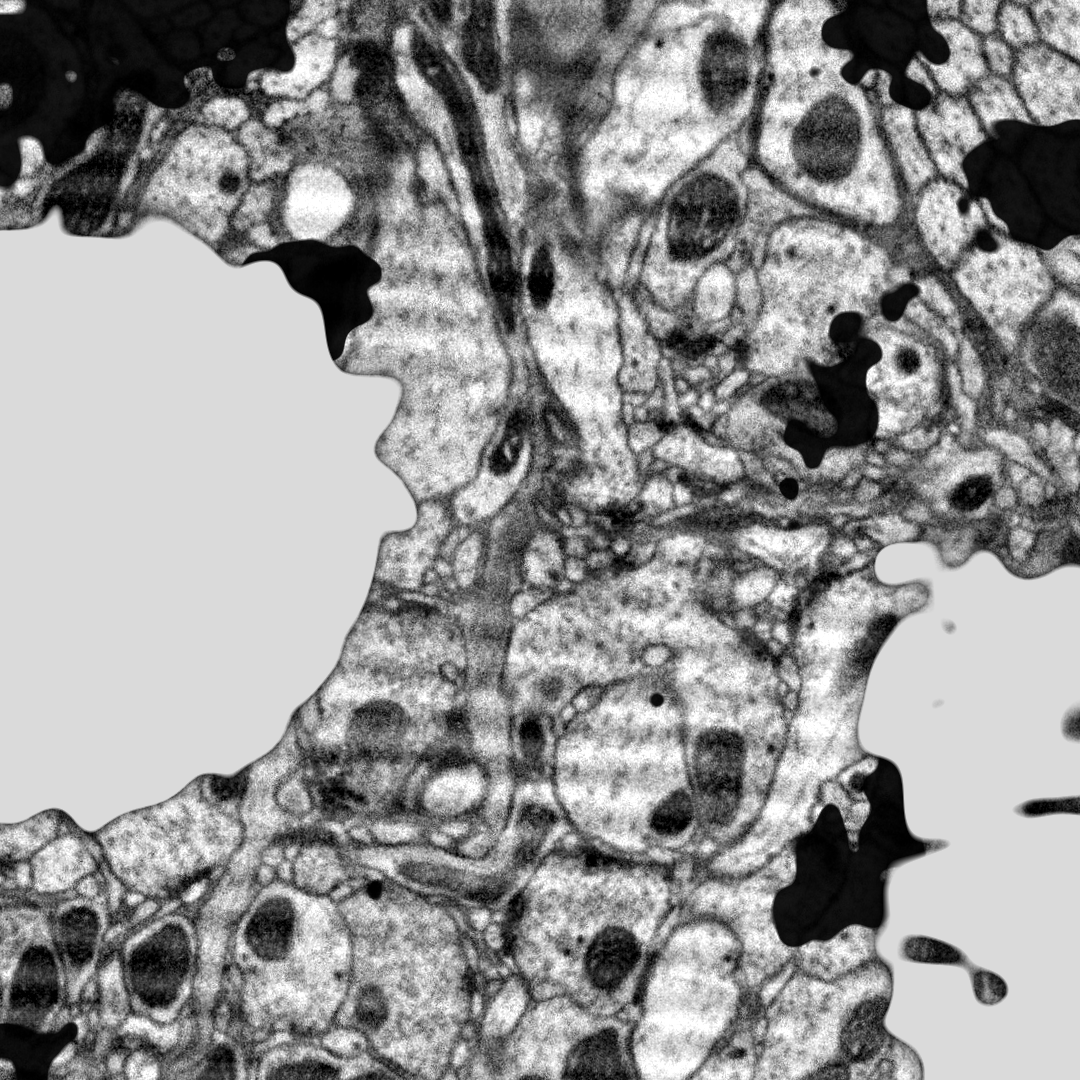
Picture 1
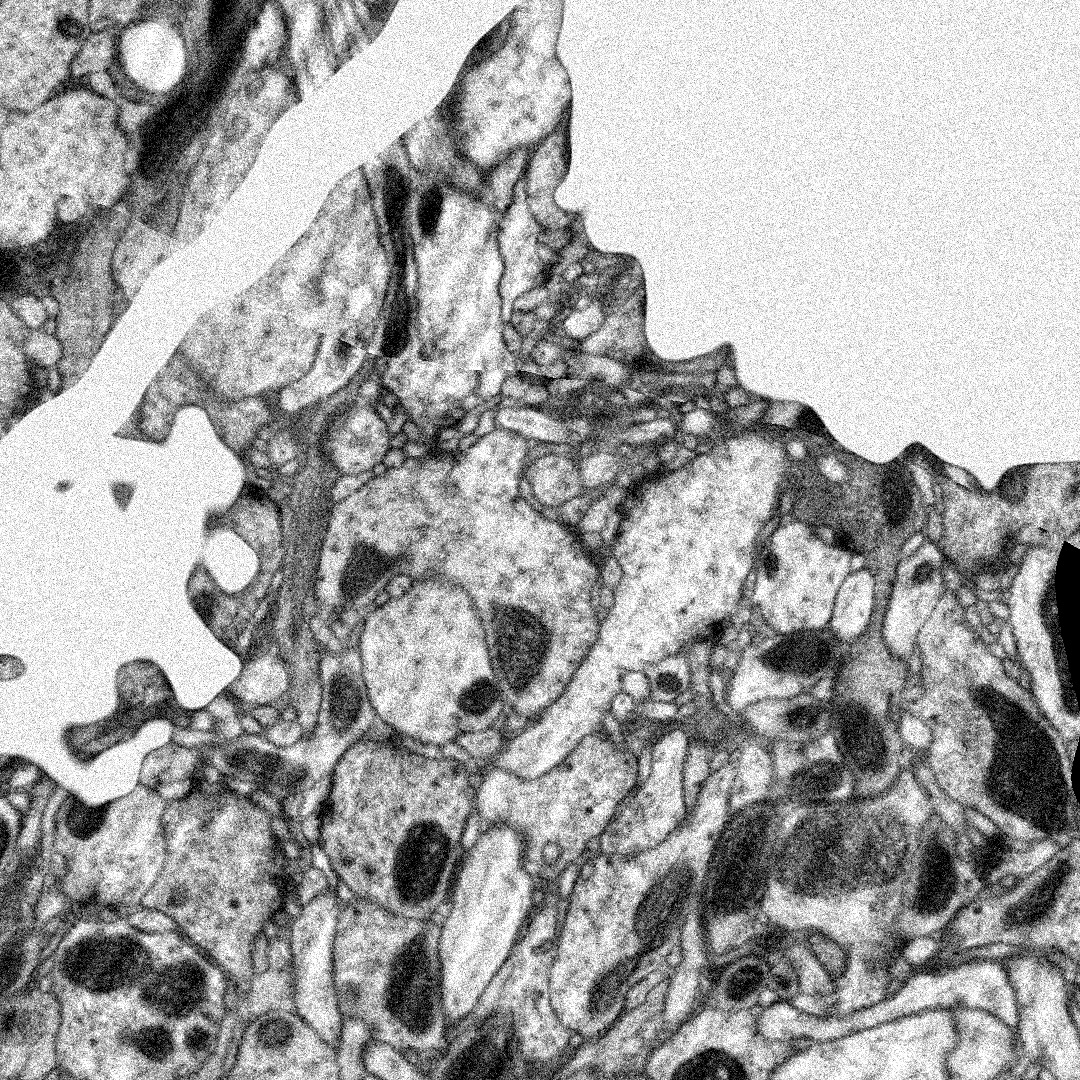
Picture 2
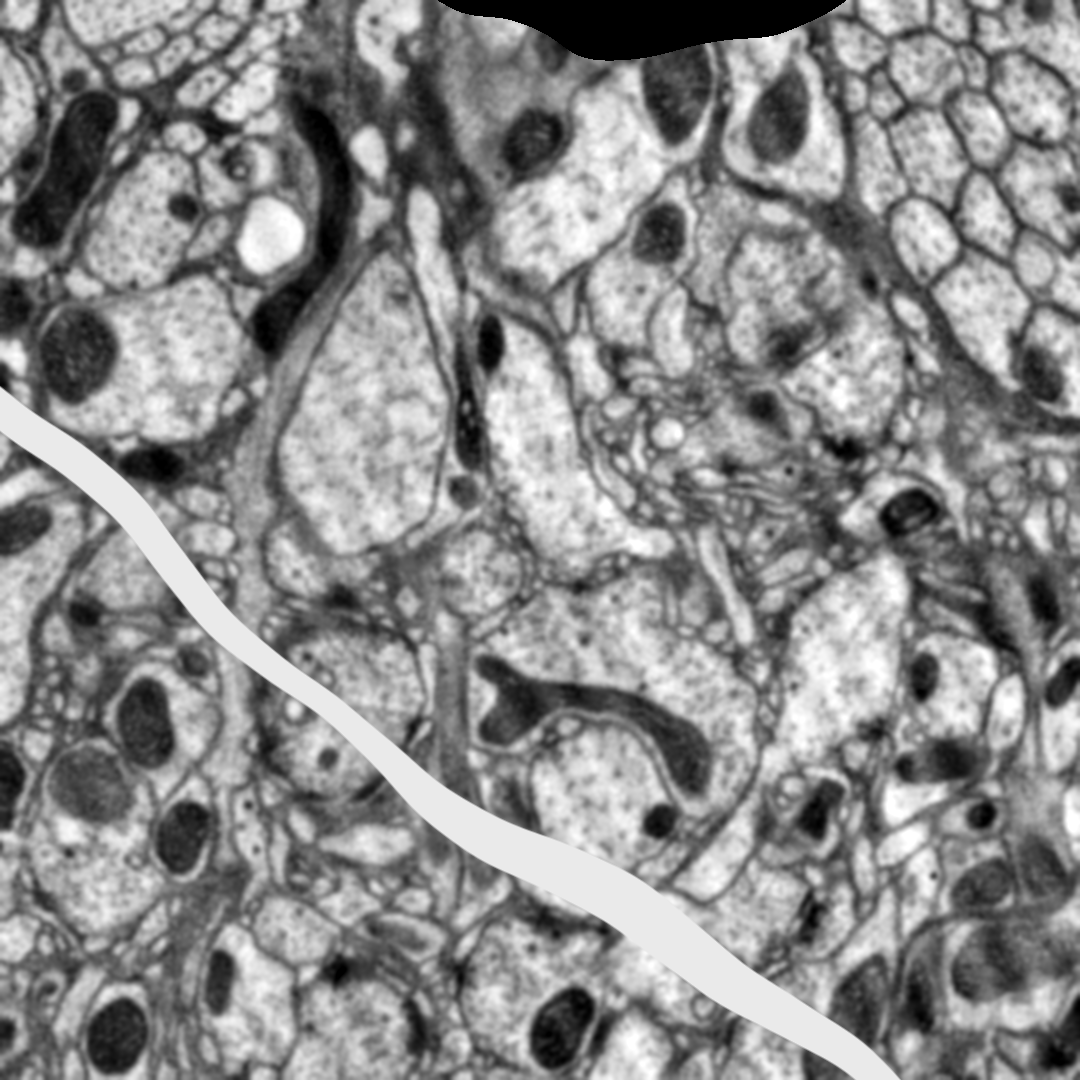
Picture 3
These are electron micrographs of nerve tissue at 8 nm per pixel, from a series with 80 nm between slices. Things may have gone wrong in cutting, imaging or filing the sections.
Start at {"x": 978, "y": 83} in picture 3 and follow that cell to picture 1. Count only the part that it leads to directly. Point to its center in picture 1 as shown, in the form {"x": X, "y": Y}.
{"x": 1000, "y": 59}

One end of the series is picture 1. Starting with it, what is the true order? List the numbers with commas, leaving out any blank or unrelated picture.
1, 2, 3

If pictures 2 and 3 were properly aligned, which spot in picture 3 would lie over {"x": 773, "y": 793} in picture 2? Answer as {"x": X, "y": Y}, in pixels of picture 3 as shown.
{"x": 949, "y": 900}

